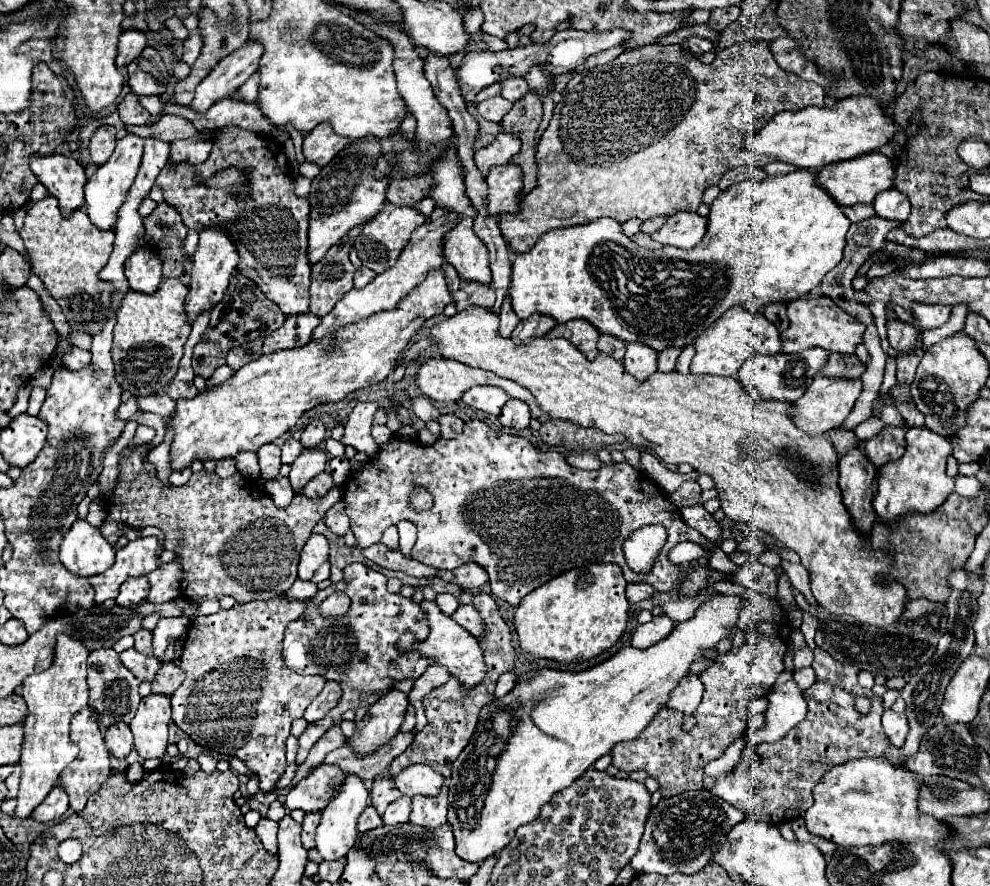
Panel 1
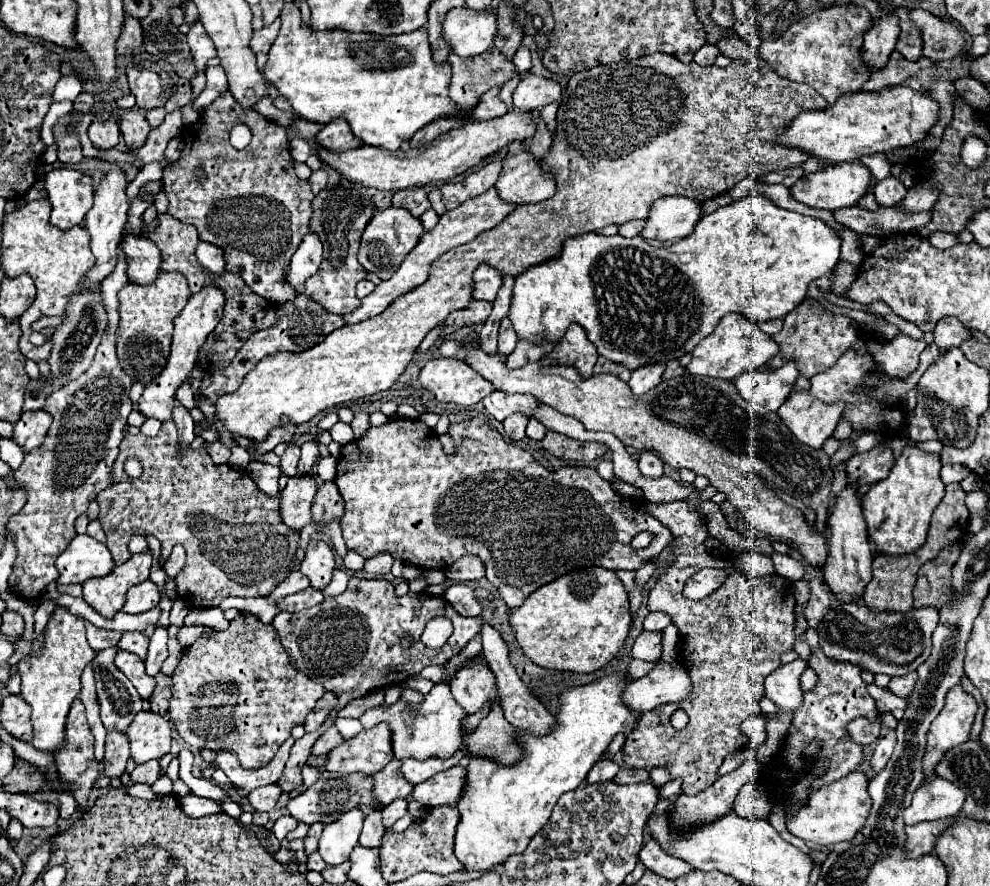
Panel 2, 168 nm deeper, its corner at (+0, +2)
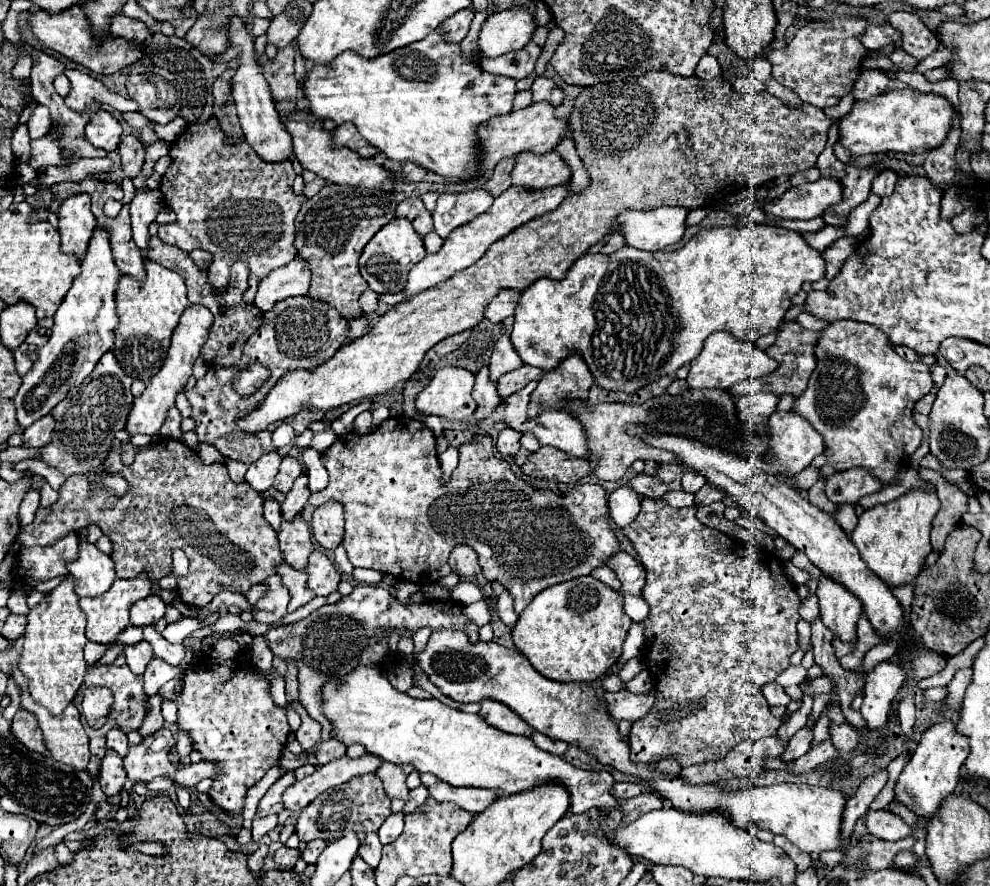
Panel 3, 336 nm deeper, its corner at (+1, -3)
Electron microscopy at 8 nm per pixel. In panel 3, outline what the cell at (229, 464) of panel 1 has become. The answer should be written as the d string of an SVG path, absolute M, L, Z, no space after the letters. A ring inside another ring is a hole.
M200 443L200 447L198 447L198 455L202 457L202 461L204 463L222 463L222 459L224 459L224 455L216 449L216 447L212 447L210 443Z

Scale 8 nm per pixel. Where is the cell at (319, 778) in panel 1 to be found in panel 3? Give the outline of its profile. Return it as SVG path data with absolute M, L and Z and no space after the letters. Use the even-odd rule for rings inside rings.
M374 773L360 775L360 779L352 779L344 785L340 785L340 789L324 791L312 803L308 803L300 811L300 817L296 823L296 833L298 833L300 841L304 841L304 843L308 843L312 839L324 839L324 841L340 839L340 835L346 831L370 833L370 831L378 831L380 825L384 823L386 815L390 815L390 813L392 813L390 799L384 795L384 789L380 787L380 779Z

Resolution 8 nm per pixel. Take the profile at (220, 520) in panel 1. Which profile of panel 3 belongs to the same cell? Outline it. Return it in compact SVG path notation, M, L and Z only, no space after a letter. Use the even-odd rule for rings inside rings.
M162 439L158 443L140 447L136 459L130 467L122 463L122 449L114 449L108 455L108 471L120 473L128 479L128 495L124 499L112 499L112 495L88 495L88 483L78 475L68 479L60 491L56 505L38 507L36 519L20 529L20 545L52 545L56 539L62 539L68 531L80 531L84 523L96 523L102 527L102 533L110 537L114 551L110 553L116 565L116 577L128 579L136 573L146 571L150 579L160 579L172 569L172 551L182 549L190 559L188 575L178 579L180 601L190 607L208 605L220 591L228 589L234 593L246 595L252 585L262 583L266 577L274 575L276 569L284 563L284 555L278 547L278 537L272 525L262 515L264 497L258 491L252 491L248 483L234 483L228 477L224 463L206 465L202 459L188 449L182 441Z

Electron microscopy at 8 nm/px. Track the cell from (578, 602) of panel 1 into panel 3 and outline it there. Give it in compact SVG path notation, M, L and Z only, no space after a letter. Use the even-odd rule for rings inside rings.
M588 575L536 595L512 627L512 641L532 667L548 679L594 681L604 677L620 659L630 623L632 619L624 613L622 593Z

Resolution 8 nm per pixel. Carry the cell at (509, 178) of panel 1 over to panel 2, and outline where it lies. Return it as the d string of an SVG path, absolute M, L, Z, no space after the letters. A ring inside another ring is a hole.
M523 150L503 158L503 172L495 188L509 204L535 204L555 194L555 178L541 168L541 160Z

